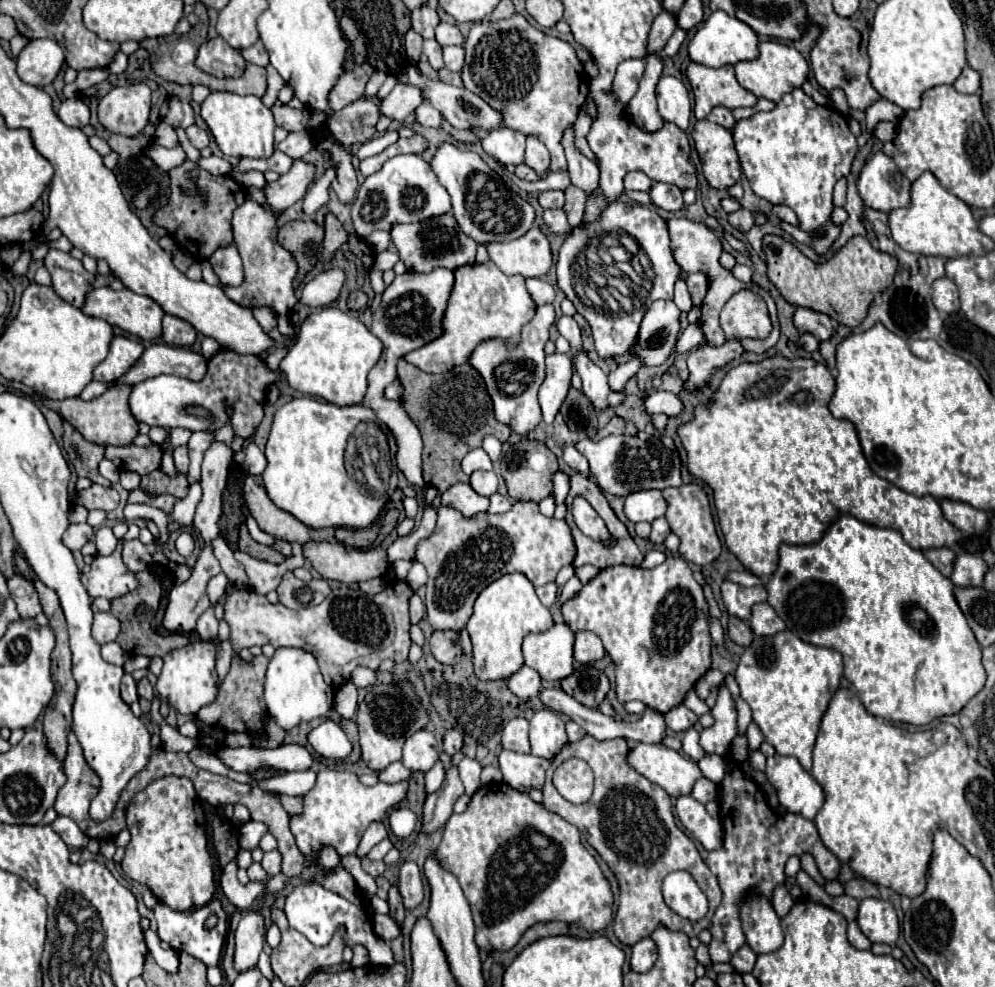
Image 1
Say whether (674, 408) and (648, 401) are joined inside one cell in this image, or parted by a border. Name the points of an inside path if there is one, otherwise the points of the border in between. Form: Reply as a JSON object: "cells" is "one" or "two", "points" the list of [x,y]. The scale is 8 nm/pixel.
{"cells":"one","points":[[662,397]]}

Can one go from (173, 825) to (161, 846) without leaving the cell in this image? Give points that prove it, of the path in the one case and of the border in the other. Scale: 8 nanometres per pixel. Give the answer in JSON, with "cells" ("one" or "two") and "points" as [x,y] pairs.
{"cells":"one","points":[[161,833]]}

